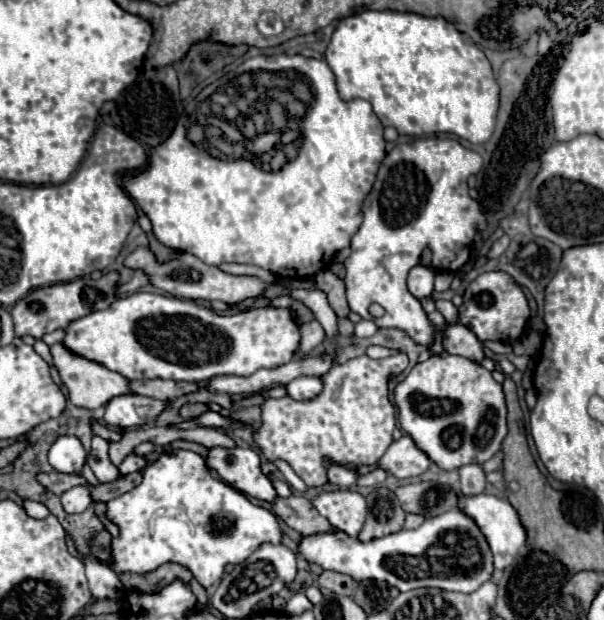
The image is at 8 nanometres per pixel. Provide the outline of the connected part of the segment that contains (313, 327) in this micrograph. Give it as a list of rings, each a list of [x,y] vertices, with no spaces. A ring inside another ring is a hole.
[[[313,319],[309,323],[303,323],[301,327],[301,345],[299,345],[299,351],[301,351],[301,357],[305,357],[307,353],[311,353],[325,337],[325,331],[323,327]]]

